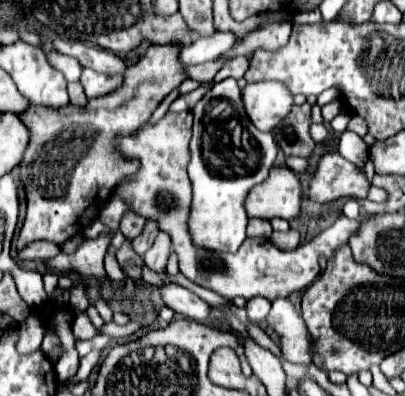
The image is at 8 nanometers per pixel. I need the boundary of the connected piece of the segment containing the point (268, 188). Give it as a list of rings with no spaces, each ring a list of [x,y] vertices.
[[[286,166],[270,168],[268,178],[248,192],[244,202],[248,218],[296,218],[300,212],[302,188],[292,170]]]

